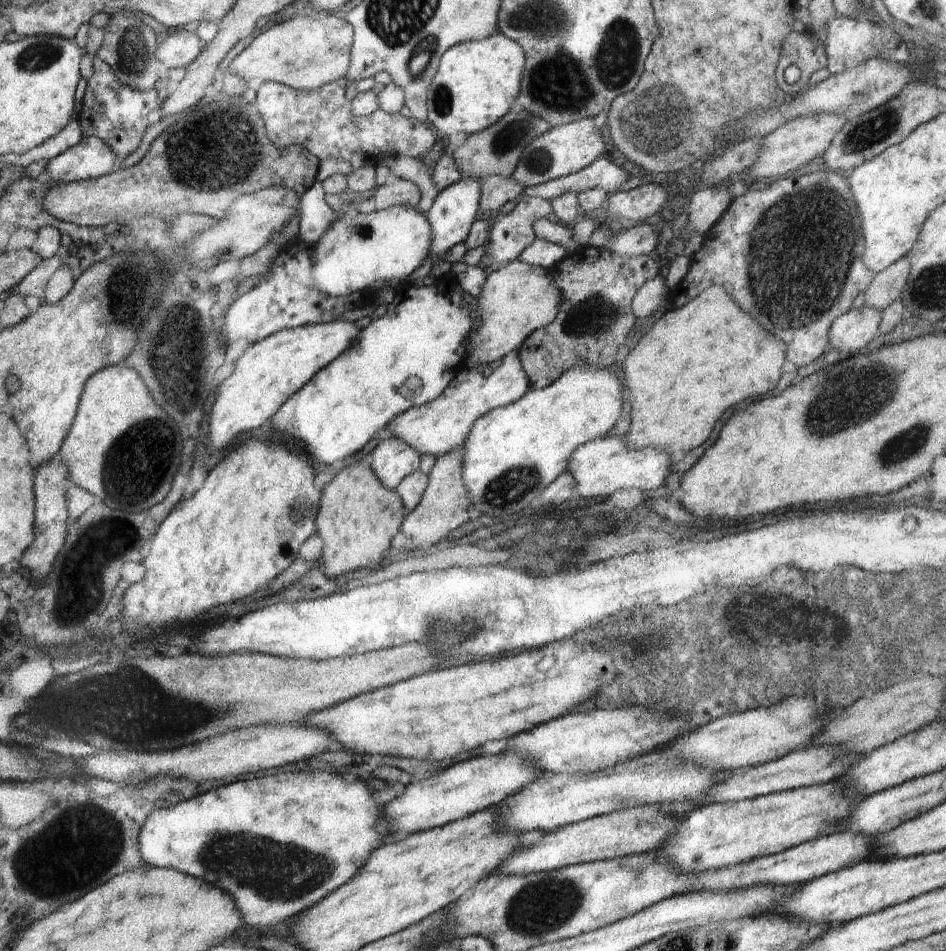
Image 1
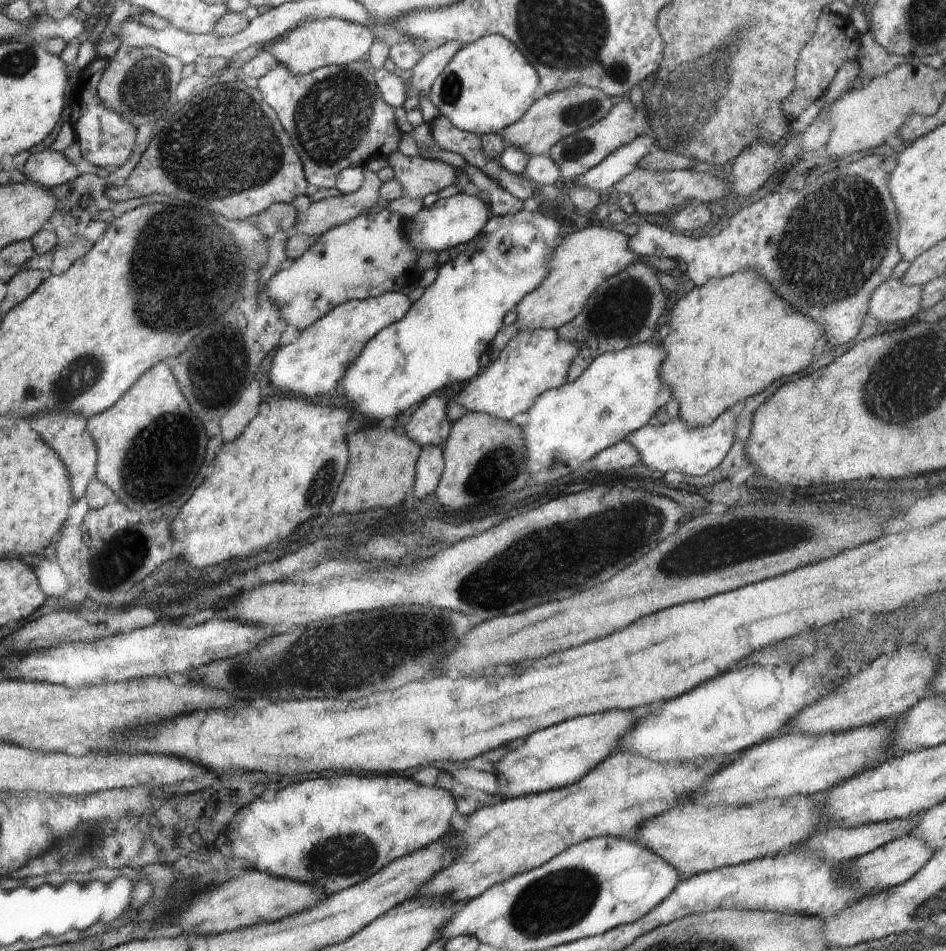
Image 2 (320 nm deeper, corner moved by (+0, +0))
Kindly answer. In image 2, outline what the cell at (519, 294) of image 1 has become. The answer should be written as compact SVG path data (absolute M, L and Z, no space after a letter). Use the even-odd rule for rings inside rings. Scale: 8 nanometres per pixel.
M597 225L572 232L560 239L548 278L517 304L518 329L520 331L537 328L559 329L579 315L589 296L600 284L614 275L619 275L637 261L642 260L657 271L665 273L676 266L675 260L670 257L640 256L629 247L629 238L621 231Z

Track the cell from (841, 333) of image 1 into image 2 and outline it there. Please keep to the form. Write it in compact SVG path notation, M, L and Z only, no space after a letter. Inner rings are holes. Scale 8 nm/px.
M891 276L872 293L868 301L869 316L886 320L887 324L911 320L921 309L921 290L920 285L908 284Z

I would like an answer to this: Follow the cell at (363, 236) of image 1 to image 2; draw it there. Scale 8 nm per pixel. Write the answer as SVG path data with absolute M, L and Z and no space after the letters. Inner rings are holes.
M459 192L448 198L439 198L428 208L423 208L413 218L405 218L403 229L413 245L422 252L429 250L439 253L451 246L470 242L483 230L492 217L489 206L477 195Z

